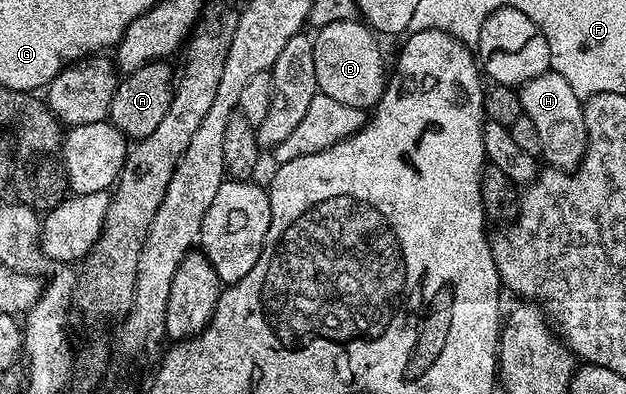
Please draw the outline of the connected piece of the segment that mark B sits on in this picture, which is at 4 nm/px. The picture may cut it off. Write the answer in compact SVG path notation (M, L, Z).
M361 20L336 21L319 28L313 36L314 73L317 90L350 108L363 111L375 108L386 86L386 67L377 36Z

